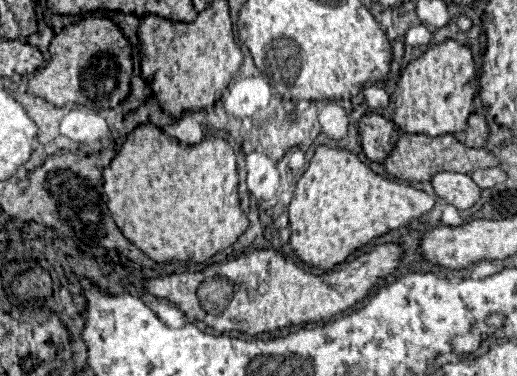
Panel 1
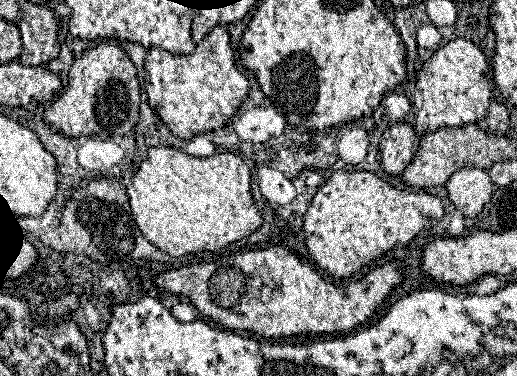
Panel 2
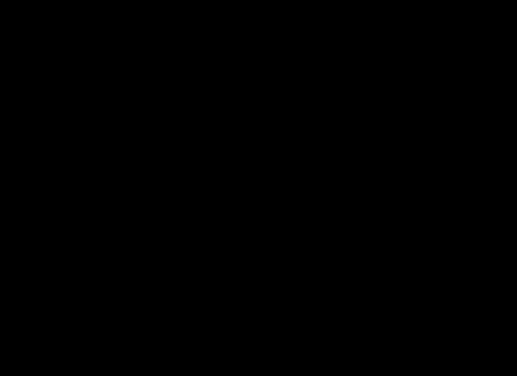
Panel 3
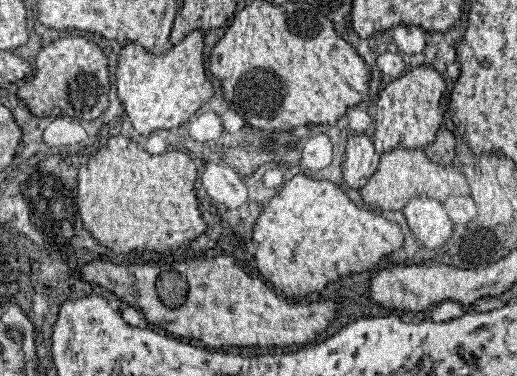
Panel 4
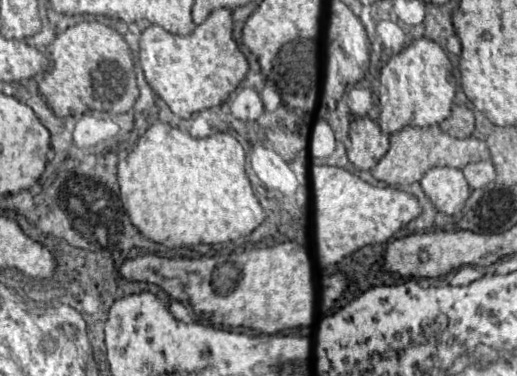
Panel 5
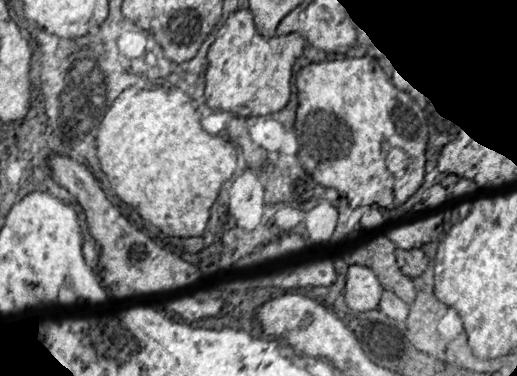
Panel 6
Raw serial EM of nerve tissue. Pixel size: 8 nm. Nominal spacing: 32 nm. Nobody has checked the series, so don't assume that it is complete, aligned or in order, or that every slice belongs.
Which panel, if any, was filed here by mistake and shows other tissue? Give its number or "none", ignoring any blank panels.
none

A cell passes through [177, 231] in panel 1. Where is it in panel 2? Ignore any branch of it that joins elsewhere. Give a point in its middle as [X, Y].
[190, 204]

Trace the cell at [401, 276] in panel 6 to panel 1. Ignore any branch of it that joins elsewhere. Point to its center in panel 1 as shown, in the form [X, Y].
[419, 158]

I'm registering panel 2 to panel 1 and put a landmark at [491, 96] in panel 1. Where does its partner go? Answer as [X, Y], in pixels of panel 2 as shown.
[508, 85]

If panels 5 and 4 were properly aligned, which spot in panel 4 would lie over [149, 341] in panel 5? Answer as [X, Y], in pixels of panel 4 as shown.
[103, 347]

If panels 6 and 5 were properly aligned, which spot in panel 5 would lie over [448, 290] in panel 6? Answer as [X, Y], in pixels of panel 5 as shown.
[502, 115]

